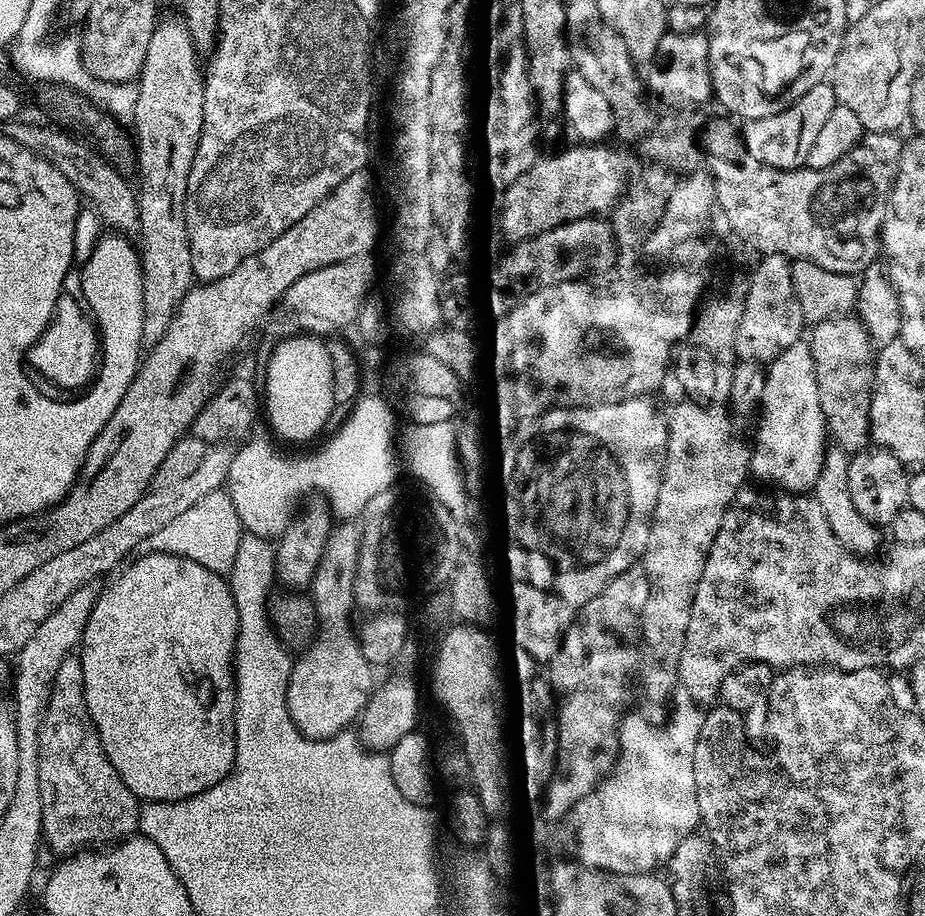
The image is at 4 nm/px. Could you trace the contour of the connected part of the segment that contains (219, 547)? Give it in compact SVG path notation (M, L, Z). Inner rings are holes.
M218 490L214 494L206 494L180 517L175 517L169 525L162 526L157 533L145 539L140 548L146 554L162 552L188 557L215 573L225 575L233 566L241 535L240 519L237 518L237 511L234 510L227 491Z

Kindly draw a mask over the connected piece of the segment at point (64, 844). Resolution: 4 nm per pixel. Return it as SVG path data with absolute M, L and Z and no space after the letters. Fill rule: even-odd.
M66 658L61 662L52 679L48 705L40 717L38 786L42 790L42 840L47 847L49 844L57 852L57 857L67 858L93 846L111 846L127 840L139 829L141 801L130 790L130 786L122 782L110 758L106 758L106 750L88 713L82 666L76 658Z

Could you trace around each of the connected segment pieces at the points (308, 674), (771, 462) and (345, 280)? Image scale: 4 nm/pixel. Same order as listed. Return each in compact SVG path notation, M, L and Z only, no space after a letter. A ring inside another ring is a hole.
M337 523L316 562L316 571L312 573L310 599L318 627L307 647L293 659L286 690L286 706L293 726L311 740L325 740L345 731L351 725L348 723L359 717L374 687L373 665L362 654L360 641L354 635L354 624L352 628L348 621L354 613L352 583L356 581L359 550L357 525Z
M807 342L786 346L767 365L766 390L759 416L756 444L754 440L751 445L751 475L757 476L761 485L781 492L804 494L815 489L830 437L818 398L818 378L814 378L814 354Z
M365 254L346 258L346 262L338 262L330 266L322 266L322 270L314 270L305 276L299 276L284 291L282 304L285 304L300 319L301 329L321 338L340 334L344 327L351 325L356 319L360 303L368 295L368 287L376 276L375 255Z

